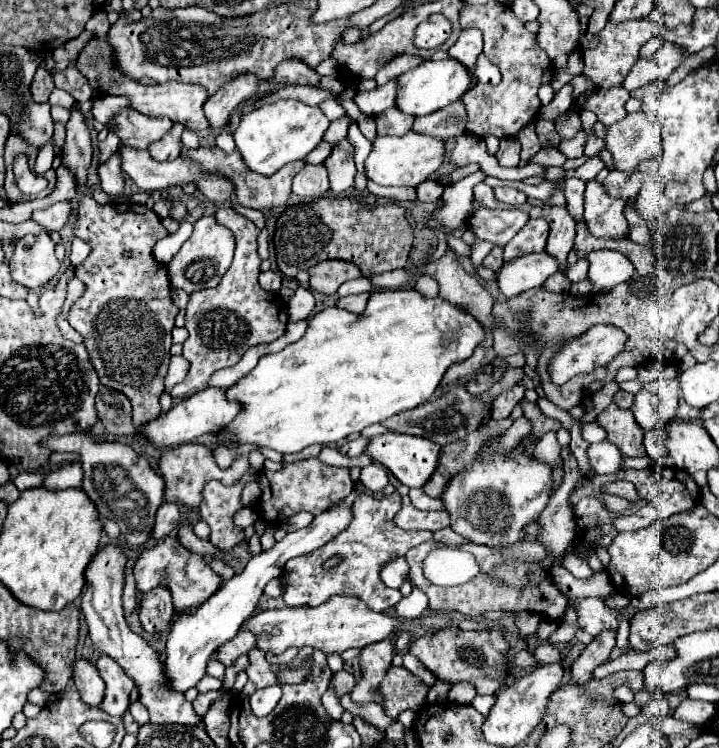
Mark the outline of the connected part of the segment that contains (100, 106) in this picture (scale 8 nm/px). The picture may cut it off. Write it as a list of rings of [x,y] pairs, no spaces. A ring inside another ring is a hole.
[[[97,91],[91,97],[91,101],[93,101],[91,113],[103,125],[109,123],[109,119],[113,119],[113,115],[116,115],[119,111],[132,108],[126,97],[113,97],[113,95],[105,95],[101,91]]]

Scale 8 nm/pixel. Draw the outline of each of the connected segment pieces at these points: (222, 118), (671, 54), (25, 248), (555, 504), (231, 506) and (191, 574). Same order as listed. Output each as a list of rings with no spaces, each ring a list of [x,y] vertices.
[[[241,75],[233,79],[233,83],[227,83],[217,91],[217,95],[209,97],[205,101],[205,117],[213,131],[219,131],[229,123],[229,117],[237,111],[241,111],[241,103],[253,99],[259,91],[259,79],[253,79],[253,75]]]
[[[663,43],[663,47],[659,51],[655,51],[653,55],[639,57],[635,61],[629,75],[623,81],[623,87],[631,93],[647,83],[653,83],[659,79],[665,81],[673,73],[673,69],[683,61],[683,57],[687,57],[687,55],[681,55],[681,51],[677,51],[677,47],[673,47],[671,43]]]
[[[47,233],[25,235],[15,247],[15,255],[9,261],[11,277],[37,291],[47,285],[59,271],[61,263],[55,257],[55,245]]]
[[[561,447],[561,457],[565,461],[565,477],[561,487],[553,493],[553,499],[541,513],[541,519],[537,521],[541,525],[541,541],[549,547],[551,559],[565,553],[565,549],[575,539],[575,517],[569,507],[569,495],[573,487],[577,485],[579,477],[579,465],[573,457],[573,451],[569,447]]]
[[[209,483],[209,487],[205,487],[205,503],[201,503],[201,517],[211,527],[209,541],[215,547],[231,549],[245,541],[245,531],[233,523],[235,513],[243,509],[243,487],[245,483],[241,483],[241,487],[221,487],[221,483]]]
[[[169,535],[157,545],[153,545],[151,549],[145,549],[137,559],[133,571],[135,571],[135,581],[139,591],[151,591],[165,577],[167,589],[171,591],[173,603],[179,611],[199,607],[205,599],[209,599],[209,595],[213,595],[213,591],[217,591],[217,587],[221,587],[221,577],[205,563],[201,555],[195,555],[189,549],[185,549],[175,535]]]

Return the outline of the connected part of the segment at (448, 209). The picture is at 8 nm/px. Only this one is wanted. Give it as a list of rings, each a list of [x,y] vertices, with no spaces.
[[[477,171],[473,175],[463,177],[457,183],[451,183],[443,191],[443,207],[437,213],[437,219],[429,219],[429,227],[433,229],[437,223],[443,223],[447,233],[455,231],[461,223],[465,223],[465,217],[469,215],[473,207],[473,187],[485,179],[483,171]]]

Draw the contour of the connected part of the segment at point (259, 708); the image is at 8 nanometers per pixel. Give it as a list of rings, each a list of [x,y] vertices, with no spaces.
[[[279,685],[257,689],[251,695],[251,709],[253,709],[253,713],[257,717],[265,717],[265,715],[269,715],[275,709],[279,699],[281,699],[281,687]]]

